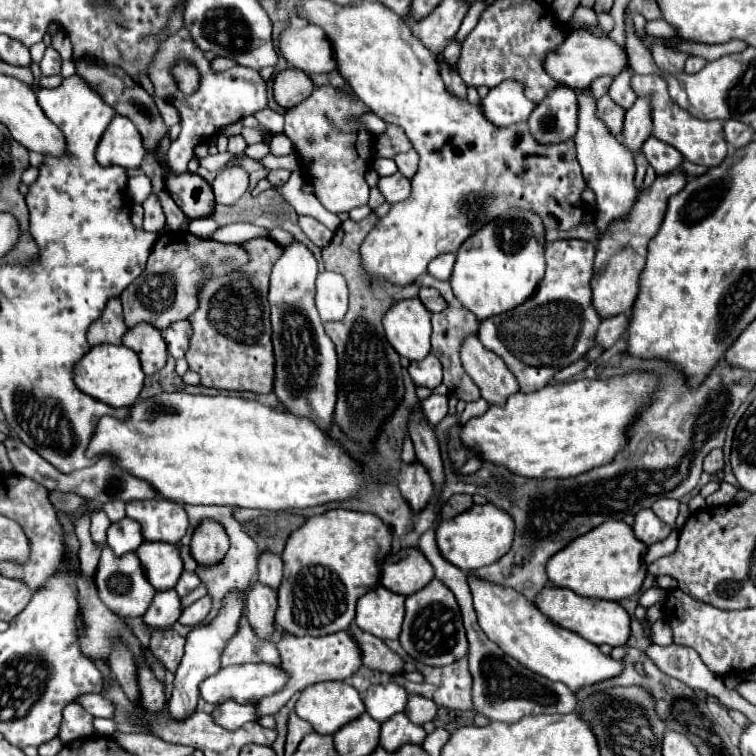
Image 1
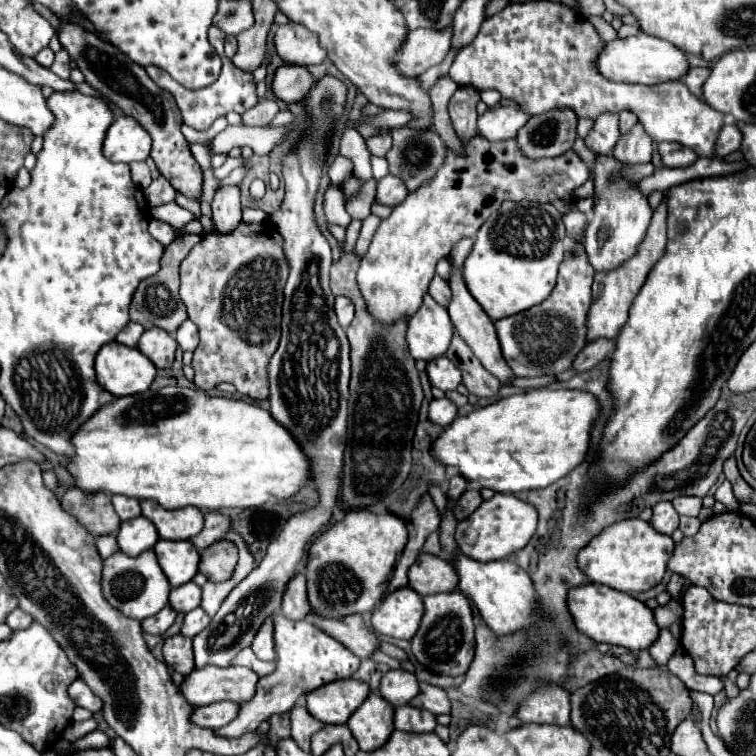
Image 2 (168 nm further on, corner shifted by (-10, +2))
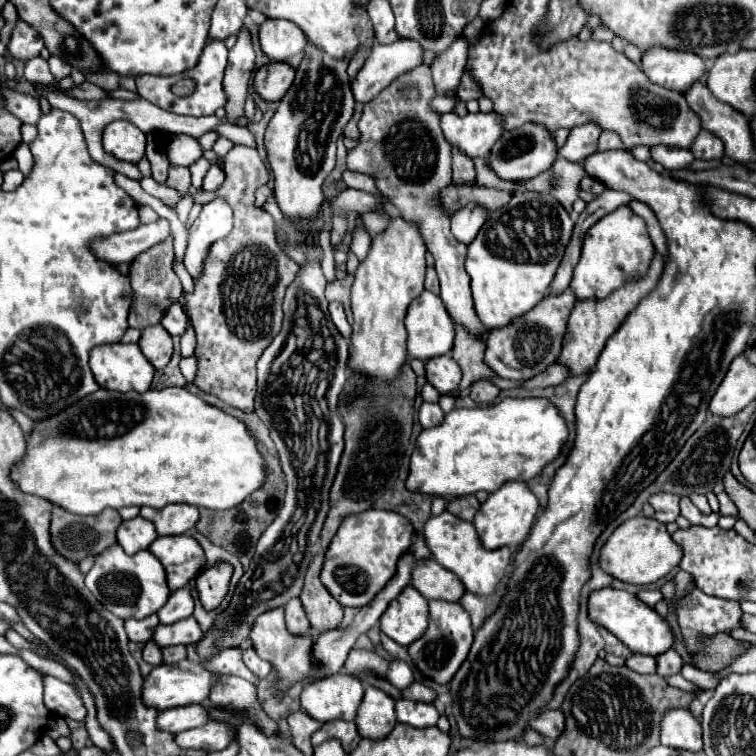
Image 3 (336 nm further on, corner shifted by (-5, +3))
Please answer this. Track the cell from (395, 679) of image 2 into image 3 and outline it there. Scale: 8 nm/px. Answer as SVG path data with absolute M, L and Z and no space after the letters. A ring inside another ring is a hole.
M393 660L389 664L389 670L387 670L387 676L385 678L387 678L389 684L393 684L399 690L405 690L415 680L411 668L403 660Z

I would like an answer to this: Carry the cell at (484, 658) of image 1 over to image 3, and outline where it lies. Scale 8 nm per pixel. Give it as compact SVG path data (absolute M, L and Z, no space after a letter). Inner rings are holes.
M543 710L533 720L529 720L529 726L533 730L537 730L541 736L555 742L557 736L561 736L561 732L565 728L565 718L563 718L561 710Z

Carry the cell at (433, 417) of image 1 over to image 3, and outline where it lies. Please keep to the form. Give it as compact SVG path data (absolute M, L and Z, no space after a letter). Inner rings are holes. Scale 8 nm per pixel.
M423 402L423 406L419 408L419 422L423 428L433 428L441 424L443 418L445 418L445 412L437 402Z

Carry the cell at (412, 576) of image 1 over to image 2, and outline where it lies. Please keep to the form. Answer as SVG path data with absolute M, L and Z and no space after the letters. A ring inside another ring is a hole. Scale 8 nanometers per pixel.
M420 553L416 563L408 571L410 587L418 591L422 597L436 595L436 593L450 593L458 587L458 575L454 573L454 567L450 561Z

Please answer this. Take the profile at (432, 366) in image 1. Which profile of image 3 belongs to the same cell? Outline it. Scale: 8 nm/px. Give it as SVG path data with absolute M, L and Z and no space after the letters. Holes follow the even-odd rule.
M449 354L435 356L425 362L425 378L441 394L449 394L461 382L461 368L457 368L457 362Z

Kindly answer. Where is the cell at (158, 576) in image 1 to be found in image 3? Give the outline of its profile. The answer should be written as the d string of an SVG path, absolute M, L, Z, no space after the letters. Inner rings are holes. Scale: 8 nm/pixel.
M187 534L157 536L151 542L149 552L153 552L157 560L161 560L171 590L187 586L187 582L207 566L203 548L195 538Z

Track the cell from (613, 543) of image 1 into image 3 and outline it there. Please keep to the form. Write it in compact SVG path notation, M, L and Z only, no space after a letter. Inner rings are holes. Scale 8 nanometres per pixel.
M641 514L617 526L617 530L609 536L599 552L599 566L603 568L603 572L607 572L615 580L637 586L657 582L659 578L669 574L679 564L679 560L681 548L677 548L677 544L665 530L665 524L657 522L655 518L645 518Z

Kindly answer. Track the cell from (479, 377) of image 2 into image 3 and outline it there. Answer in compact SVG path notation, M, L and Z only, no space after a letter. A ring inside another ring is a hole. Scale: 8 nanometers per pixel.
M485 378L475 380L475 382L471 384L471 392L469 392L469 396L471 396L477 404L491 404L497 394L499 394L499 388L497 388L493 382L485 380Z

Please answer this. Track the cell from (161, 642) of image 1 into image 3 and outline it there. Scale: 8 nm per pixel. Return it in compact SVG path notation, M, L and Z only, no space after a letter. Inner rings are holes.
M165 646L163 648L163 664L179 664L187 658L187 646Z

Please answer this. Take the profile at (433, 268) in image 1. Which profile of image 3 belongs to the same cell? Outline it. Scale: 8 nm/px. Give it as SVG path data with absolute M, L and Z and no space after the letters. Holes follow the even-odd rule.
M463 208L461 212L451 216L451 232L459 242L469 244L477 236L483 222L485 212L477 212L477 208Z

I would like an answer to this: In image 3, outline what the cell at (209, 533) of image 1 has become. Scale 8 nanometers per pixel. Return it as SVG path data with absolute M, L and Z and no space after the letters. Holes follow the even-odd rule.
M223 560L201 570L201 574L197 576L197 590L201 604L205 604L205 608L213 610L219 606L219 602L225 598L229 590L231 574L233 574L233 566Z

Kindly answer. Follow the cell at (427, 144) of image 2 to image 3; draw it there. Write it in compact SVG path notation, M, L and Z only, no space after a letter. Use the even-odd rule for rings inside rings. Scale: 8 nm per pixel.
M421 64L413 68L413 72L399 76L393 86L387 86L377 98L367 102L359 120L361 144L347 154L347 168L371 174L391 204L399 208L407 220L419 222L427 248L435 258L435 270L441 280L441 300L449 316L471 336L483 338L487 328L477 318L463 266L467 246L455 240L449 230L449 216L445 216L445 210L437 204L437 192L451 180L451 144L441 132L439 114L429 108L429 100L435 96L437 90L431 68Z

